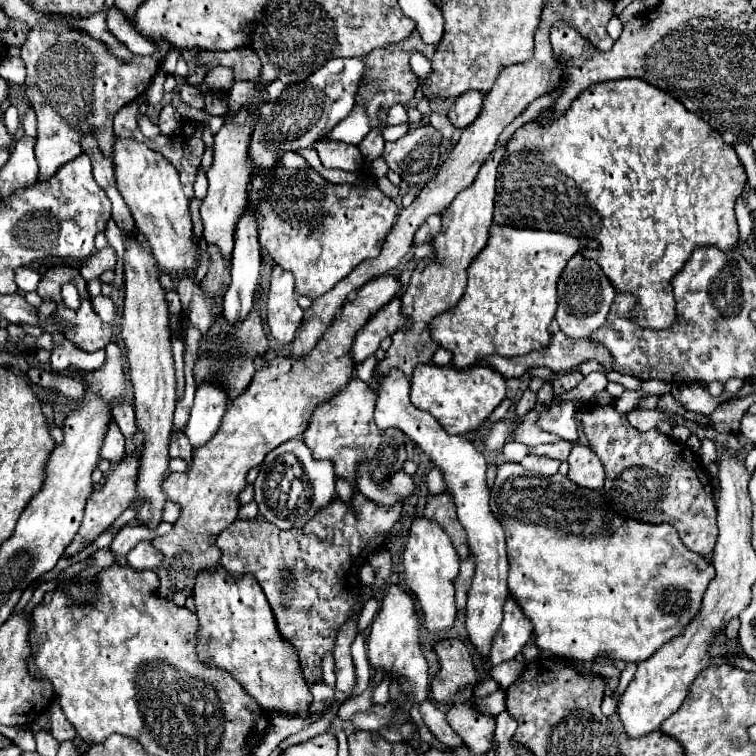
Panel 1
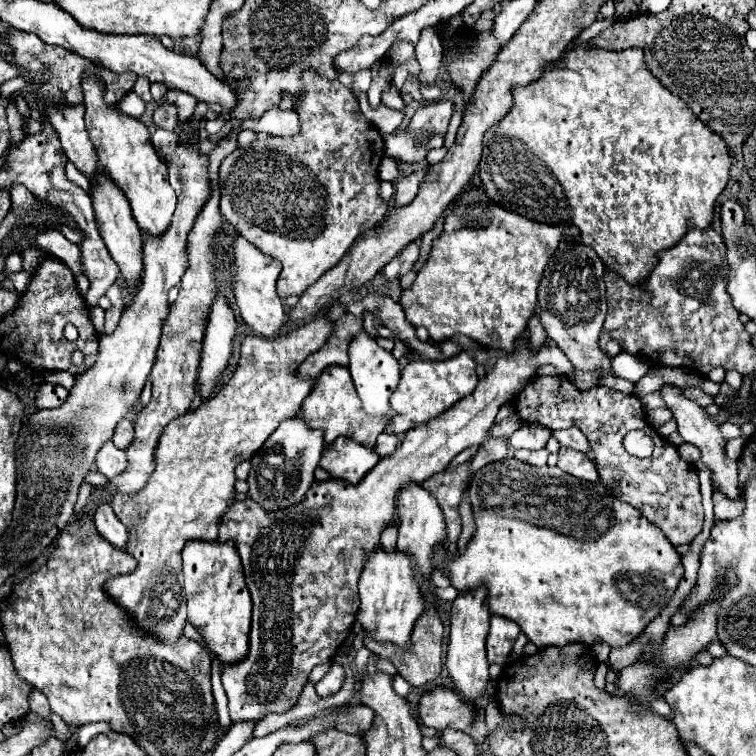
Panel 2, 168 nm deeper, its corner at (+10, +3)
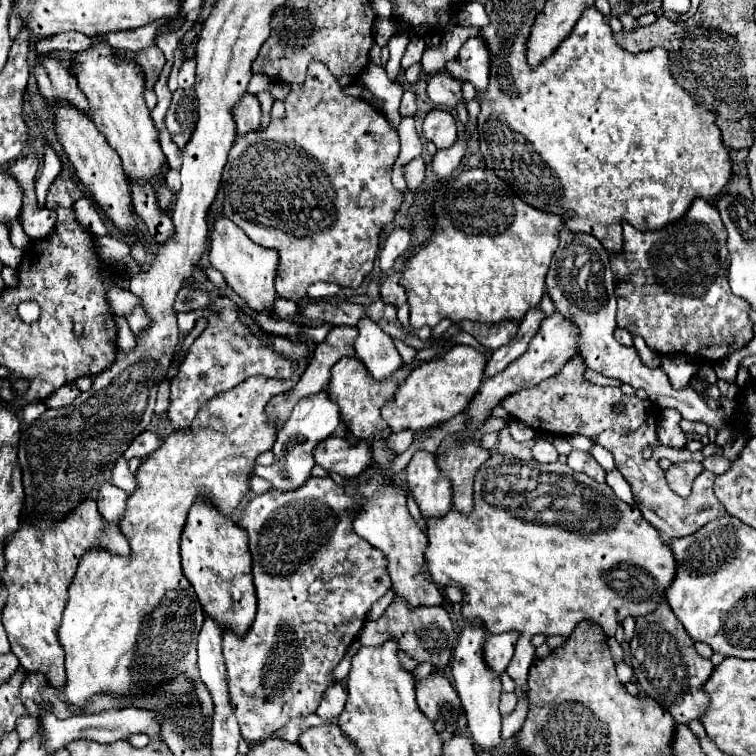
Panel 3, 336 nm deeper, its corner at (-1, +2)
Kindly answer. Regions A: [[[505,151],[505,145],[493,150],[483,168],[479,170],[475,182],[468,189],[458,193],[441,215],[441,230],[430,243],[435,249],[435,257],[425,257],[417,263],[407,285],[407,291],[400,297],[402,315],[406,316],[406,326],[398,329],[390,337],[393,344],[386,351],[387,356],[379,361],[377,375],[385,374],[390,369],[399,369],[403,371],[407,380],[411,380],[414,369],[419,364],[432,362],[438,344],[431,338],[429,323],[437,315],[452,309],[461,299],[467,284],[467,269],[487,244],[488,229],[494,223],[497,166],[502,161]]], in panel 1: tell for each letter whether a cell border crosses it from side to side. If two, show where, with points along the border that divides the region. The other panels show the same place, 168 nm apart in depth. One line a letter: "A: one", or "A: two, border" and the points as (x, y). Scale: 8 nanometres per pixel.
A: one

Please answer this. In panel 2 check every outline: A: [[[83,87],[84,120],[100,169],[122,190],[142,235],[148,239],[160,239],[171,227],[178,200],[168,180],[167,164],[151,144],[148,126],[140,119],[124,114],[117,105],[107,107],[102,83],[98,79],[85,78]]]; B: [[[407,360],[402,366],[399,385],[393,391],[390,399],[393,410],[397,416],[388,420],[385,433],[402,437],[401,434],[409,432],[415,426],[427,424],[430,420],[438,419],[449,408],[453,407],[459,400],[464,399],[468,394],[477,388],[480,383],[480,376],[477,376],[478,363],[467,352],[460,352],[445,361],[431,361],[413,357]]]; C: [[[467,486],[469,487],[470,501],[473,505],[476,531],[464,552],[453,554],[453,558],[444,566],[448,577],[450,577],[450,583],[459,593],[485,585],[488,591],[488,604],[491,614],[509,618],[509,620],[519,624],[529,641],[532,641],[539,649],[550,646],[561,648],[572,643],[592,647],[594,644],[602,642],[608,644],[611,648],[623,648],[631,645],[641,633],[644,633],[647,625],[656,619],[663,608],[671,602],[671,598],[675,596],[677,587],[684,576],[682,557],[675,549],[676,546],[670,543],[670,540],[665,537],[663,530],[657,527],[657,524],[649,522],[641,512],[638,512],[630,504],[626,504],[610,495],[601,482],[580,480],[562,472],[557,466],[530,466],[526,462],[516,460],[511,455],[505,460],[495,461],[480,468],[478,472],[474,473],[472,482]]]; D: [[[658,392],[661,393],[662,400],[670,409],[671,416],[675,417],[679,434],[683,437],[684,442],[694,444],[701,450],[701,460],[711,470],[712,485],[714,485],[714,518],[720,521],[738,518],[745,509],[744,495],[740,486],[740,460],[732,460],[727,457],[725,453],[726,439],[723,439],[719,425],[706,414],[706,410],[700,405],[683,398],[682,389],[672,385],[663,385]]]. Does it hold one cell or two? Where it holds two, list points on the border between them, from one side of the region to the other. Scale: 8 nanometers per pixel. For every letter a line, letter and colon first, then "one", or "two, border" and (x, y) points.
A: one
B: one
C: one
D: two, border (714, 489), (717, 489), (730, 500), (742, 500)

